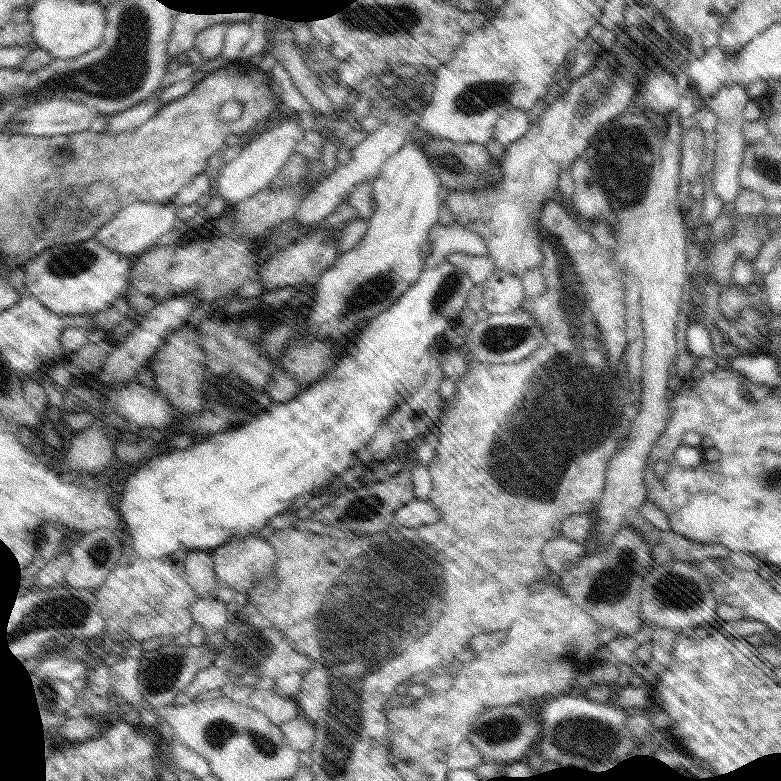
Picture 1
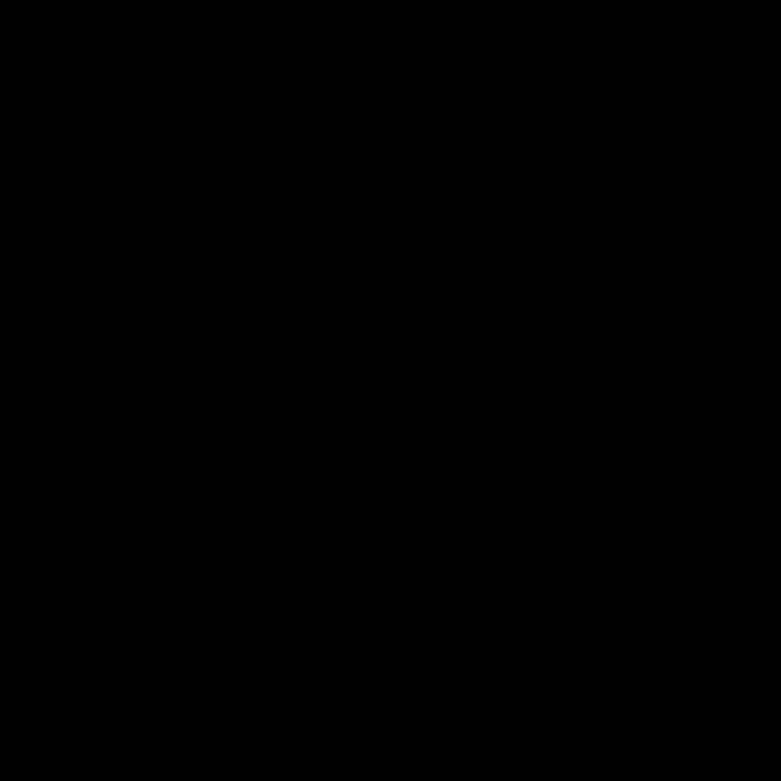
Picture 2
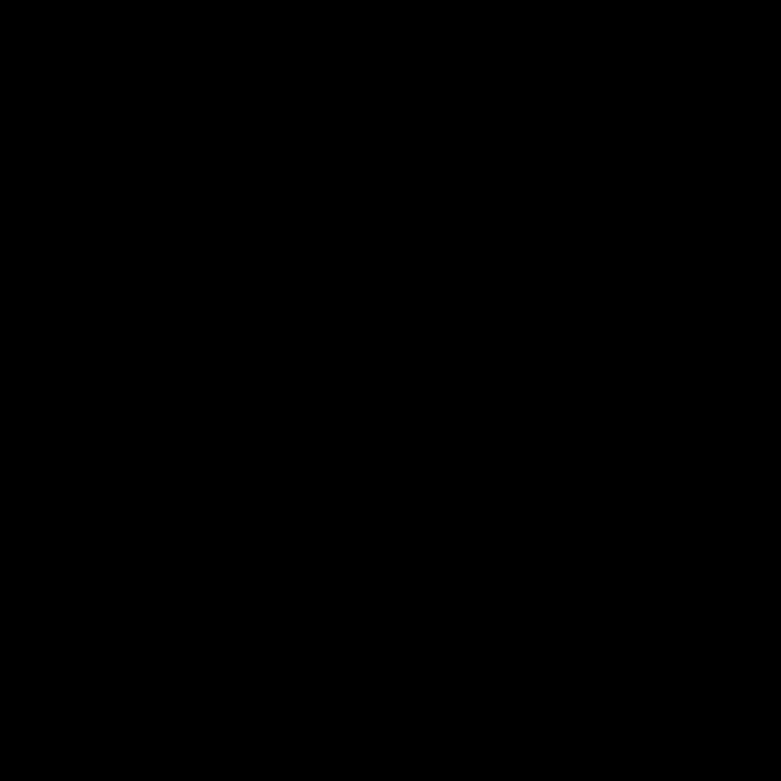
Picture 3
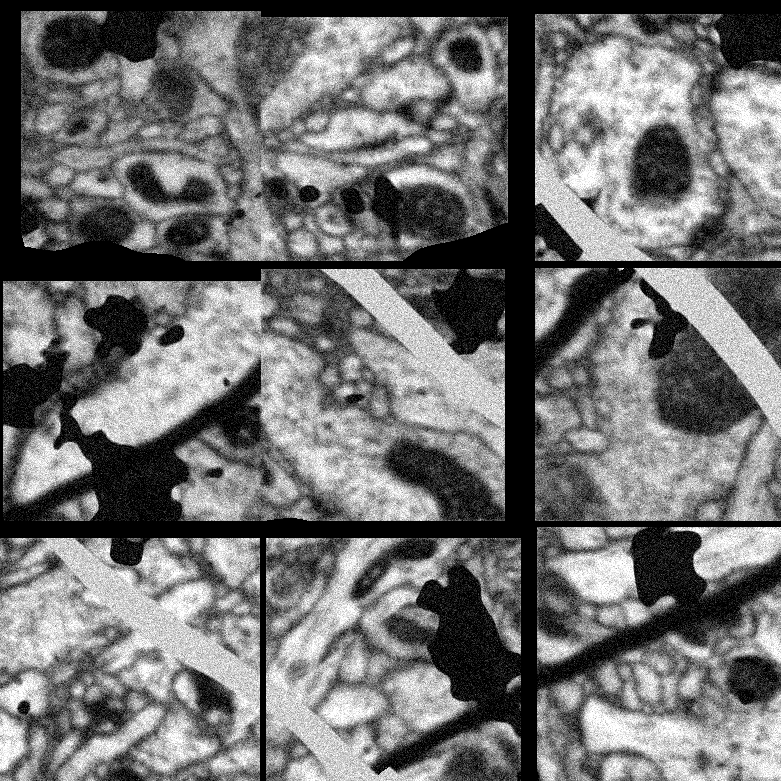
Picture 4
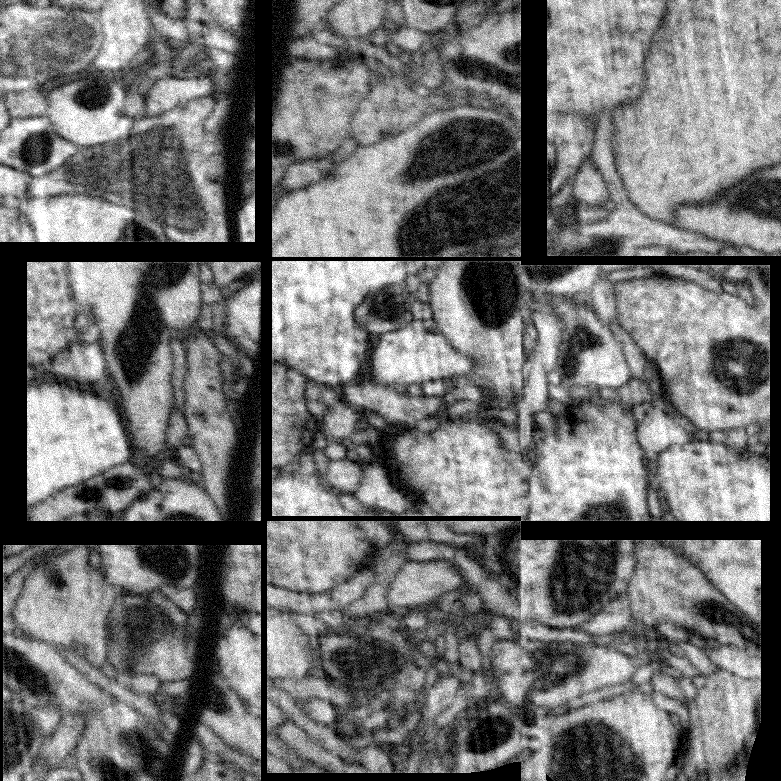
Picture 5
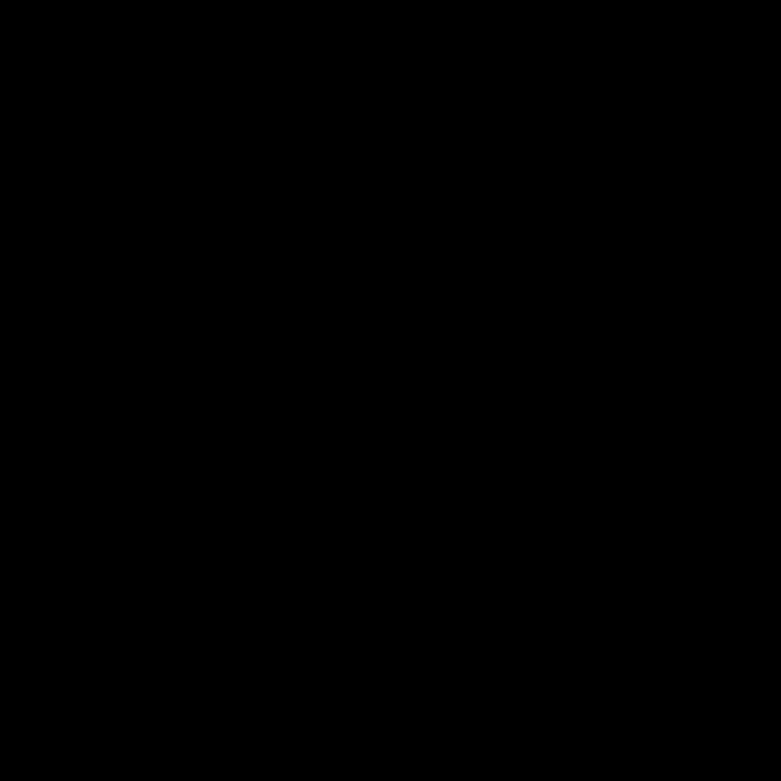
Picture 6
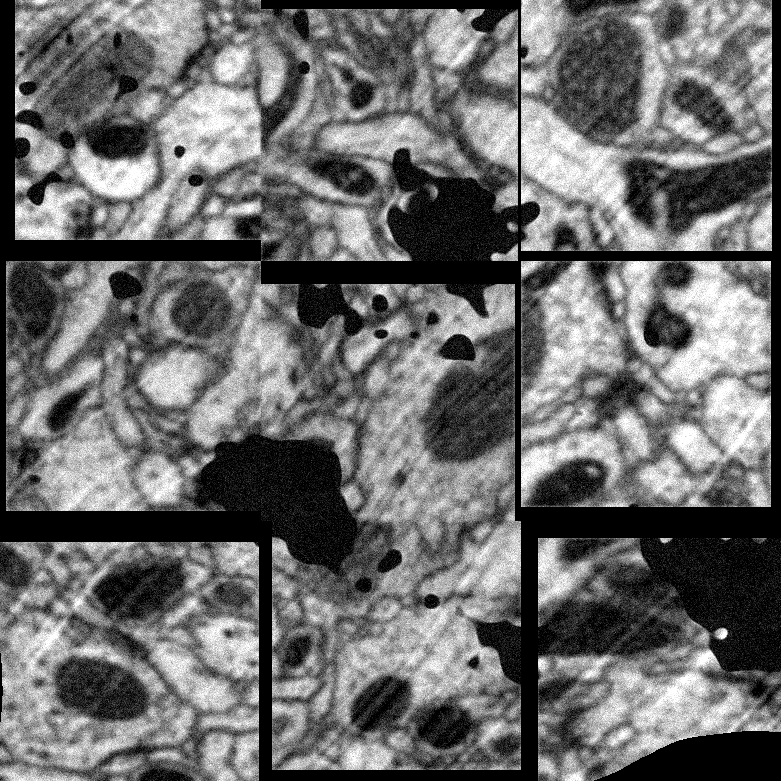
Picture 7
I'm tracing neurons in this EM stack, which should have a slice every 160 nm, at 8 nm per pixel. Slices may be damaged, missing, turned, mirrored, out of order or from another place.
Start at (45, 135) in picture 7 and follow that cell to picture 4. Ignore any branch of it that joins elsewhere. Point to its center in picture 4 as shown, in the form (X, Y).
(34, 625)

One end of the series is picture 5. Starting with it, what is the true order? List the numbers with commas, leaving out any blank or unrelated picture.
5, 4, 1, 7

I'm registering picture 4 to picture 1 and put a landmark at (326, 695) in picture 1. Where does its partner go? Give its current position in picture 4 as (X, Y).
(245, 126)

